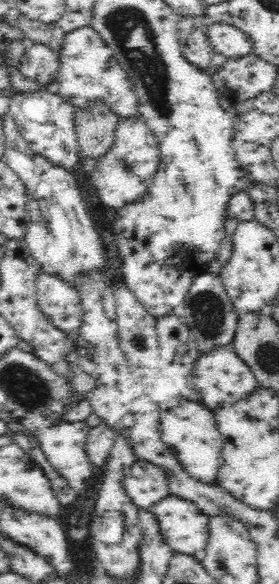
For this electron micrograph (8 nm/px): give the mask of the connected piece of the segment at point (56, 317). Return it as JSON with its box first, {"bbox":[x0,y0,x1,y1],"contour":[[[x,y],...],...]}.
{"bbox":[34,270,84,336],"contour":[[[39,270],[34,284],[35,298],[41,311],[55,327],[74,336],[84,316],[81,298],[76,288],[59,276]]]}

